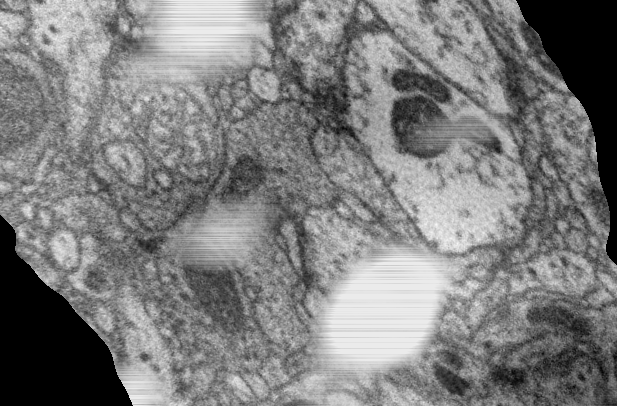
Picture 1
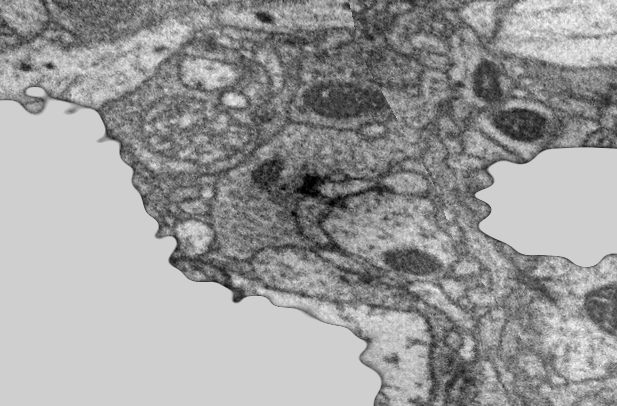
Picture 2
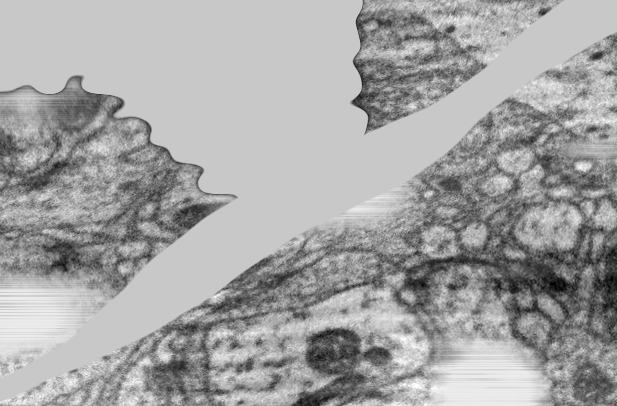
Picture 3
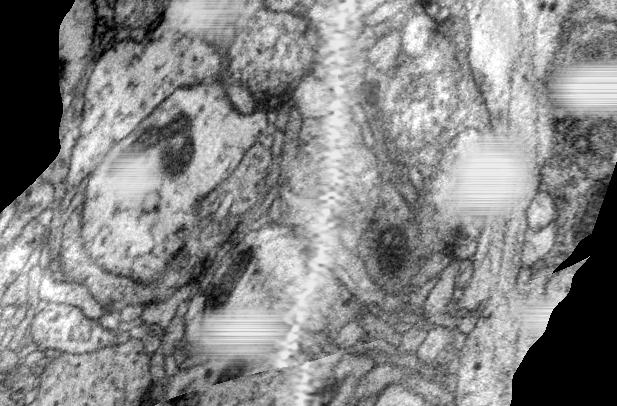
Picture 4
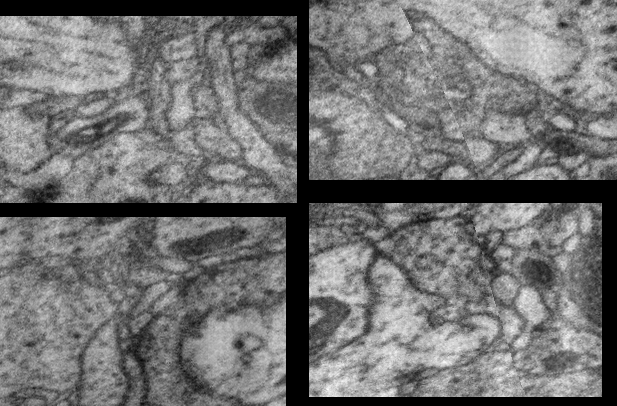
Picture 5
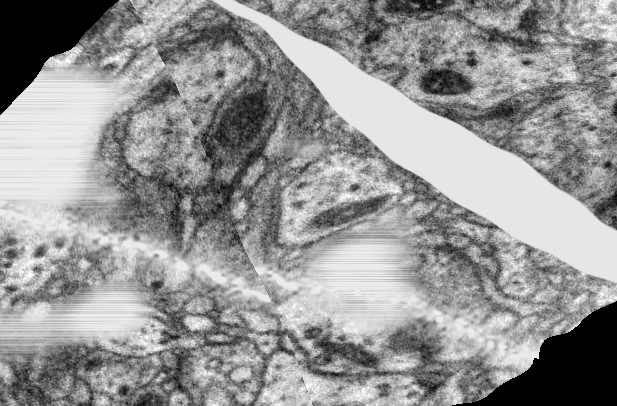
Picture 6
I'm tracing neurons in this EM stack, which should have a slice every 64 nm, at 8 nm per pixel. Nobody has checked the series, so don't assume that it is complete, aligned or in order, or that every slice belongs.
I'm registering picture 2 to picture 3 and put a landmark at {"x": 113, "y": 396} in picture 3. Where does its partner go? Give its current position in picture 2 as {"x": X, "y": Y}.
{"x": 518, "y": 401}

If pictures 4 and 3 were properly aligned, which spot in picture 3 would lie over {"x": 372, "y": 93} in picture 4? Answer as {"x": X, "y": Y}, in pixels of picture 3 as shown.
{"x": 446, "y": 185}

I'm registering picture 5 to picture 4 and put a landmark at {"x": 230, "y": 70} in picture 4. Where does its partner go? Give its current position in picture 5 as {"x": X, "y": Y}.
{"x": 408, "y": 288}

